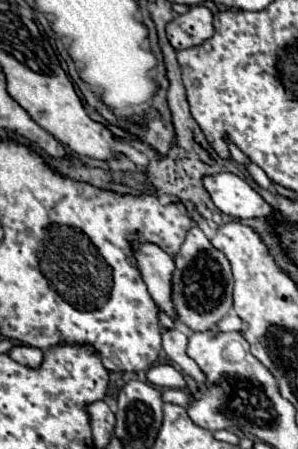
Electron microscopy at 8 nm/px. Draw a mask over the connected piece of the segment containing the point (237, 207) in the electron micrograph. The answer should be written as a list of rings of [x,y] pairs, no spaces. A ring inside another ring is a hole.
[[[221,172],[205,178],[205,188],[211,194],[215,206],[237,218],[271,216],[273,208],[239,176]]]

